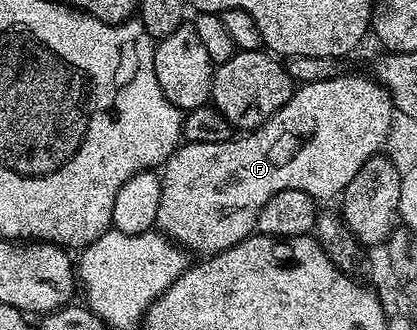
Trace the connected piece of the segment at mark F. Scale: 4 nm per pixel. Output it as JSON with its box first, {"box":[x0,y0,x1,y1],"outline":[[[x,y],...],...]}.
{"box":[157,72,396,254],"outline":[[[339,72],[316,83],[298,85],[294,94],[272,119],[245,135],[235,135],[220,143],[179,144],[166,160],[160,176],[162,194],[157,217],[157,228],[171,241],[185,247],[191,254],[223,253],[255,232],[260,207],[276,195],[276,191],[295,189],[315,199],[337,198],[356,179],[356,171],[383,152],[387,144],[390,118],[396,110],[390,92],[373,76],[362,73]]]}

